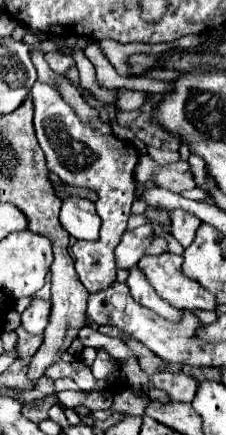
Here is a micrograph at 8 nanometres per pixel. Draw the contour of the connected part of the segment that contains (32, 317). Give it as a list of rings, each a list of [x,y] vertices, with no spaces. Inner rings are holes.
[[[32,299],[32,305],[20,317],[22,317],[22,327],[28,333],[40,335],[48,325],[48,301]]]

